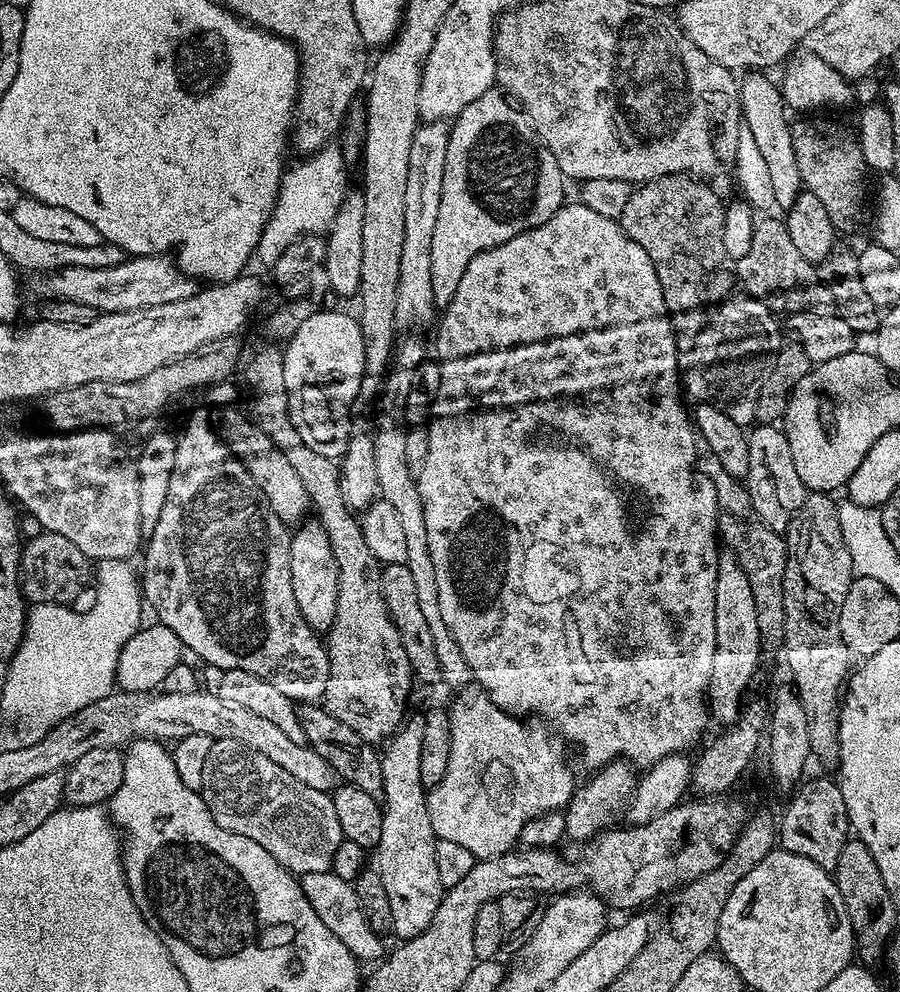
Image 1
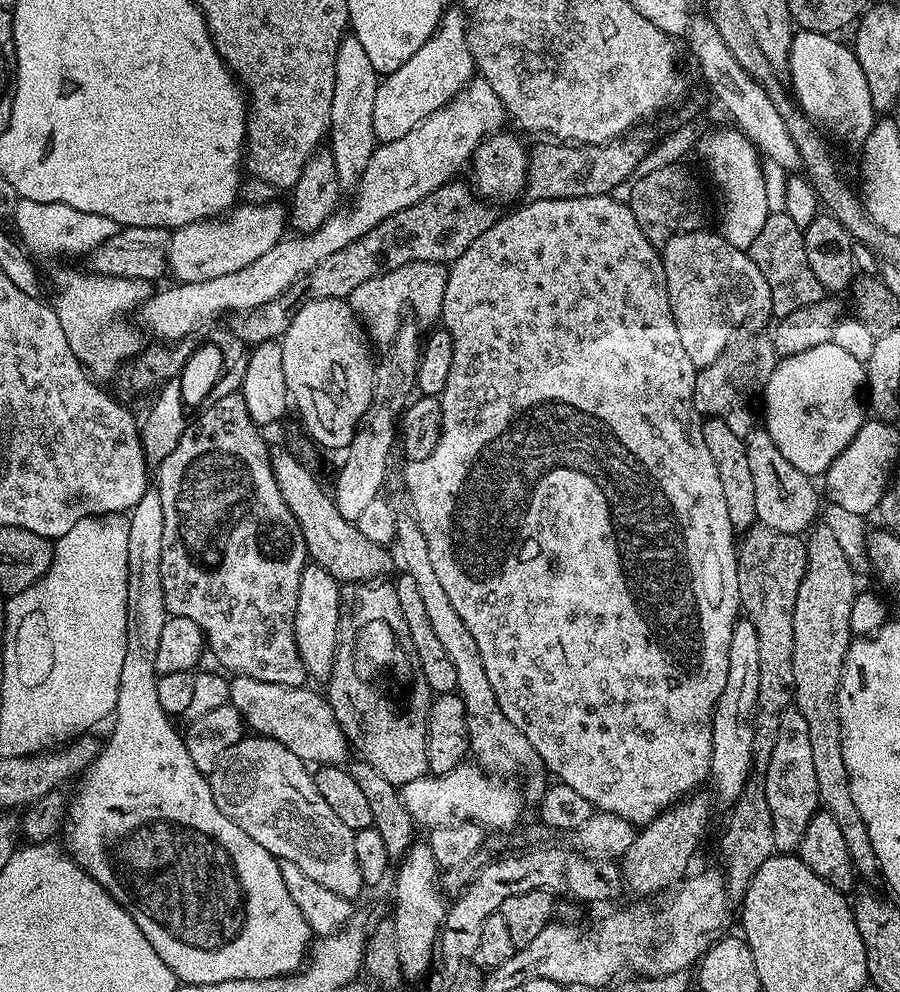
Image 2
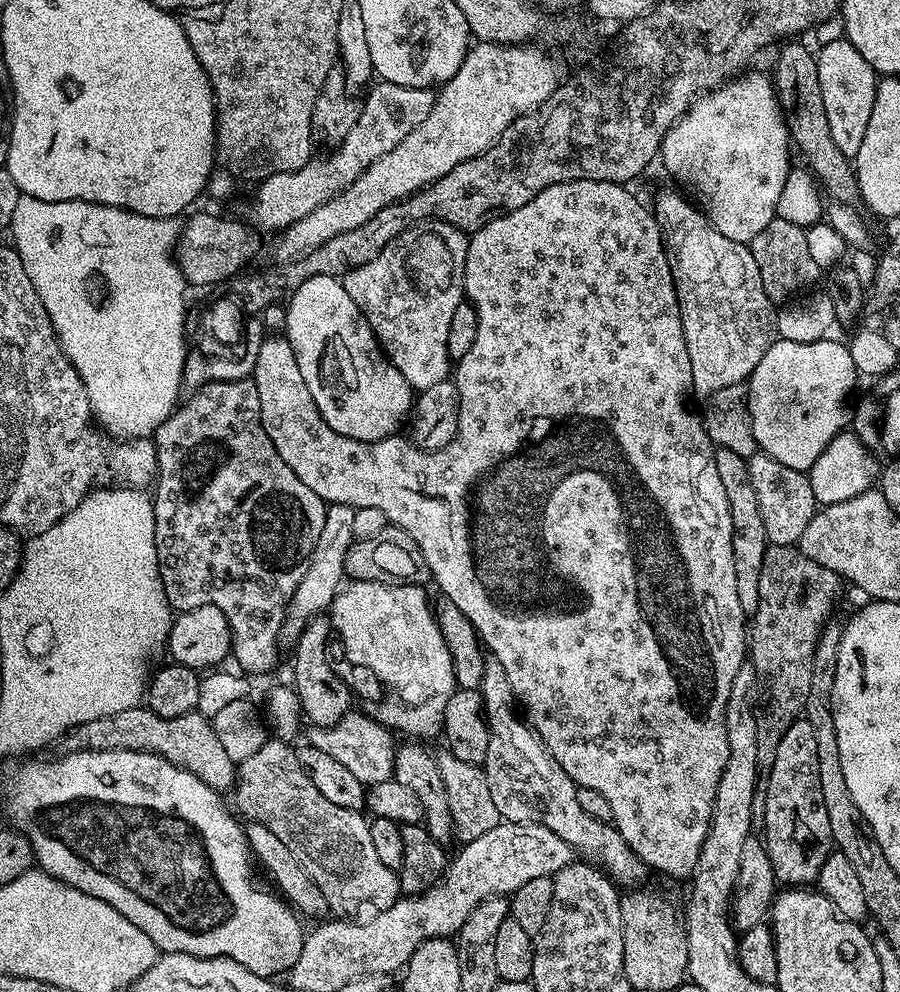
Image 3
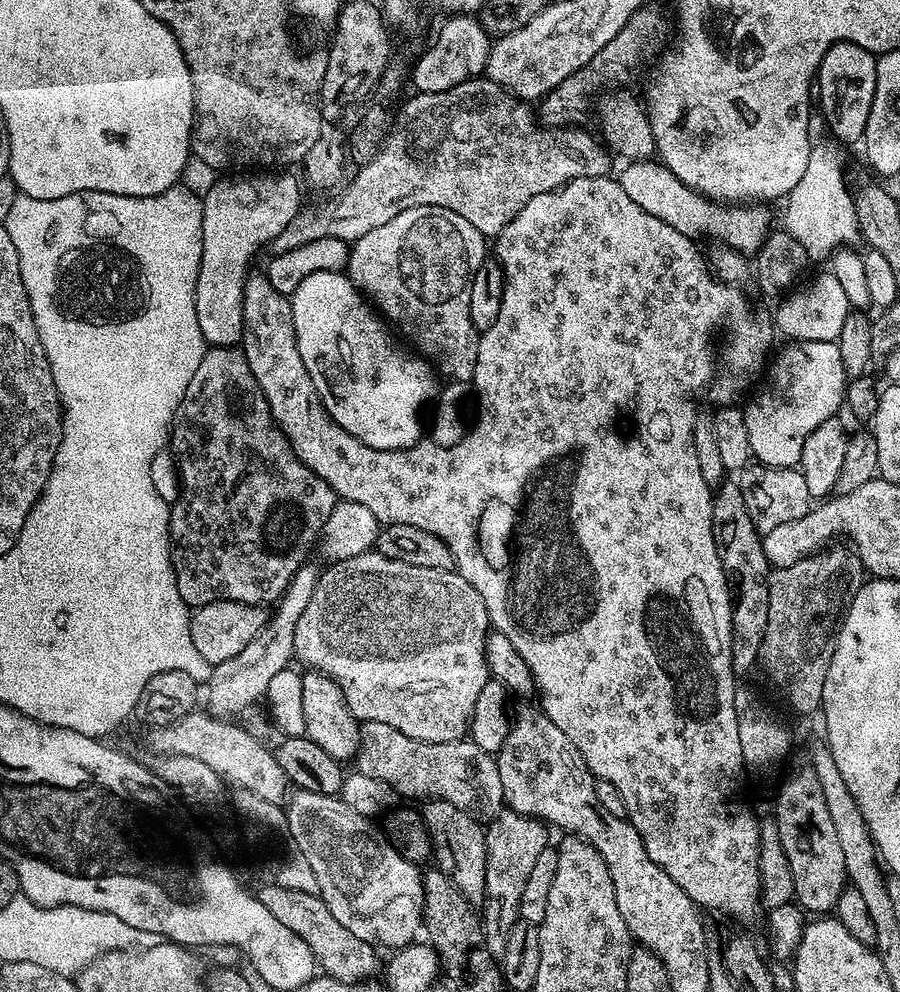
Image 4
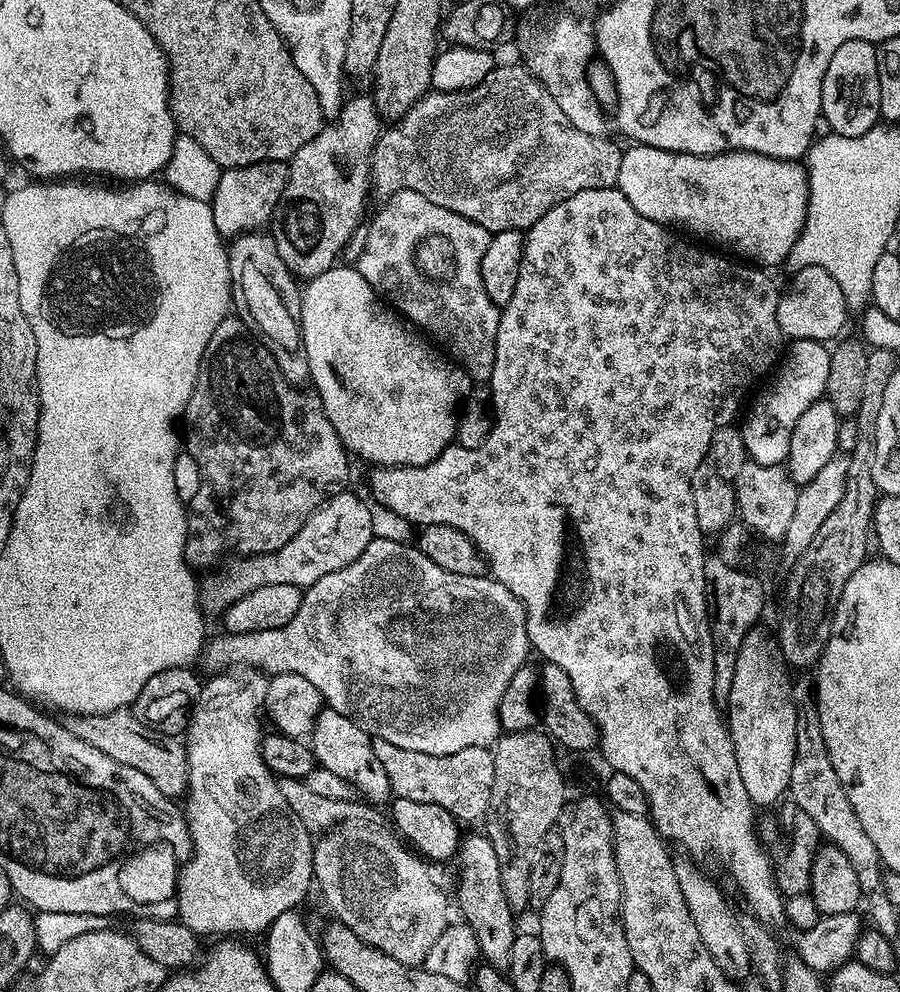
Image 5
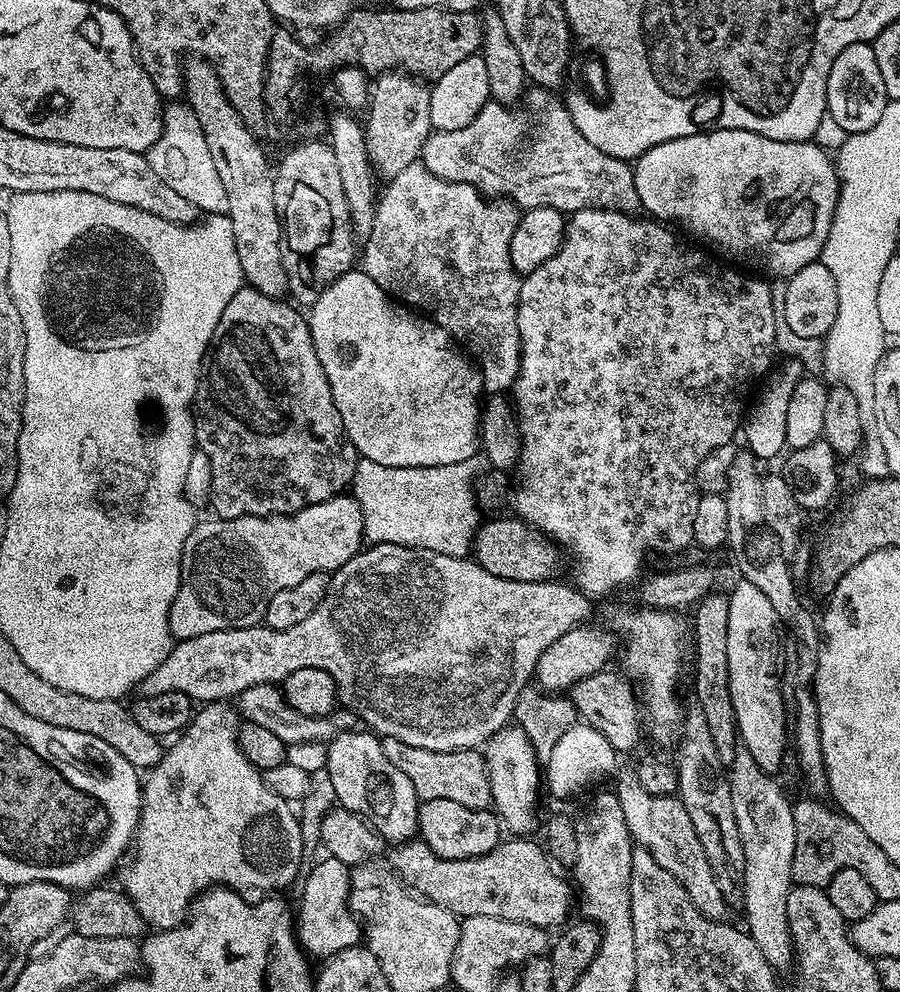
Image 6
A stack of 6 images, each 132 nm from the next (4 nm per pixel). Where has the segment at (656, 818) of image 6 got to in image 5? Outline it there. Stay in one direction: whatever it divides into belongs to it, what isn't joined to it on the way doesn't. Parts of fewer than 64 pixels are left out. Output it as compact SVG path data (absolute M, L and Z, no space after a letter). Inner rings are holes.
M677 857L673 864L675 866L675 877L678 886L682 889L682 896L686 901L690 918L697 926L698 936L702 939L702 944L723 972L737 974L736 972L748 972L749 958L747 944L738 926L738 916L733 912L729 902L717 884L712 882L699 868L701 868L691 857Z

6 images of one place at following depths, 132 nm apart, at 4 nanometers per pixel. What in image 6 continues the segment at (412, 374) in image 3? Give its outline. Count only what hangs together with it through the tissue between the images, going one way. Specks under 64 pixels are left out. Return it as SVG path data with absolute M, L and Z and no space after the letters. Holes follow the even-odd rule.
M420 162L406 166L406 170L402 170L402 174L387 181L383 187L384 193L380 192L376 201L374 226L370 226L370 234L363 241L364 264L362 264L362 270L370 278L374 278L374 282L378 282L378 286L382 286L382 290L388 293L393 300L427 316L435 324L442 326L442 330L449 332L453 340L460 345L461 349L471 357L476 367L479 368L480 377L484 380L485 393L507 393L516 383L520 369L520 339L516 325L516 307L520 297L521 277L514 271L510 262L510 238L514 238L514 230L522 215L521 209L517 208L510 200L489 198L469 184L438 178L434 174L430 174L430 170Z

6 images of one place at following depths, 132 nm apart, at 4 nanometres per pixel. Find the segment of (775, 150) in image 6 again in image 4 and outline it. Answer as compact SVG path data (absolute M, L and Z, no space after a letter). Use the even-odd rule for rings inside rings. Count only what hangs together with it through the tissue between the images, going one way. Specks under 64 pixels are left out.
M655 159L634 160L623 165L625 167L618 173L622 190L627 196L642 206L646 214L654 214L654 218L662 218L666 226L674 226L682 234L693 238L709 236L721 245L741 252L743 256L755 257L756 251L764 244L772 224L771 207L760 202L752 202L747 206L725 206L717 204L715 200L707 200L692 188L686 186L675 176L666 165Z

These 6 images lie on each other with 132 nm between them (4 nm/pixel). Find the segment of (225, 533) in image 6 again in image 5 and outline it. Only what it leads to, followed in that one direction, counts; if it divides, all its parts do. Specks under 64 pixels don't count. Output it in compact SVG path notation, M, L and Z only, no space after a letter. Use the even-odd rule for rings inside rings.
M351 490L339 492L305 520L302 530L286 546L261 556L237 555L227 561L225 568L217 567L212 570L217 572L201 579L198 584L201 609L208 614L223 614L238 598L250 594L250 590L258 590L258 586L289 584L306 590L318 578L326 578L326 574L334 574L334 570L342 570L354 562L372 539L372 508L364 505Z

